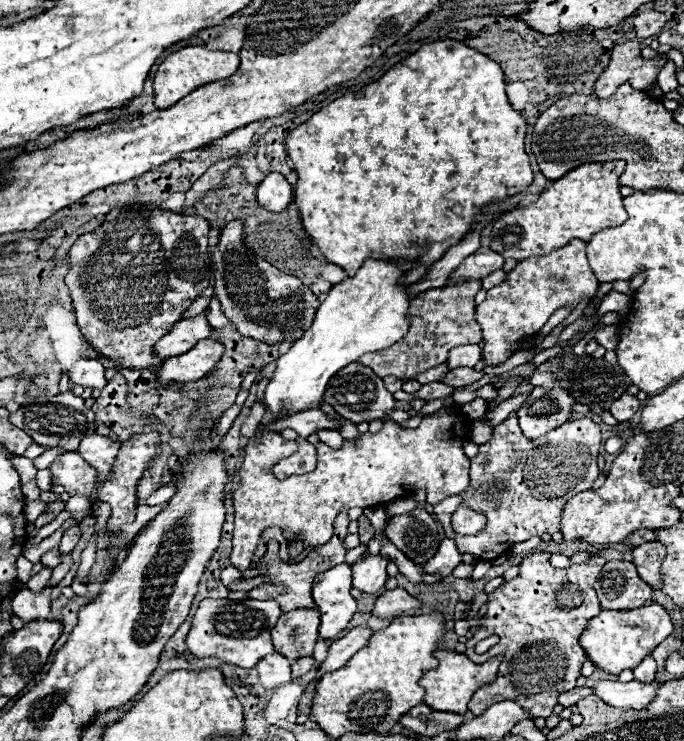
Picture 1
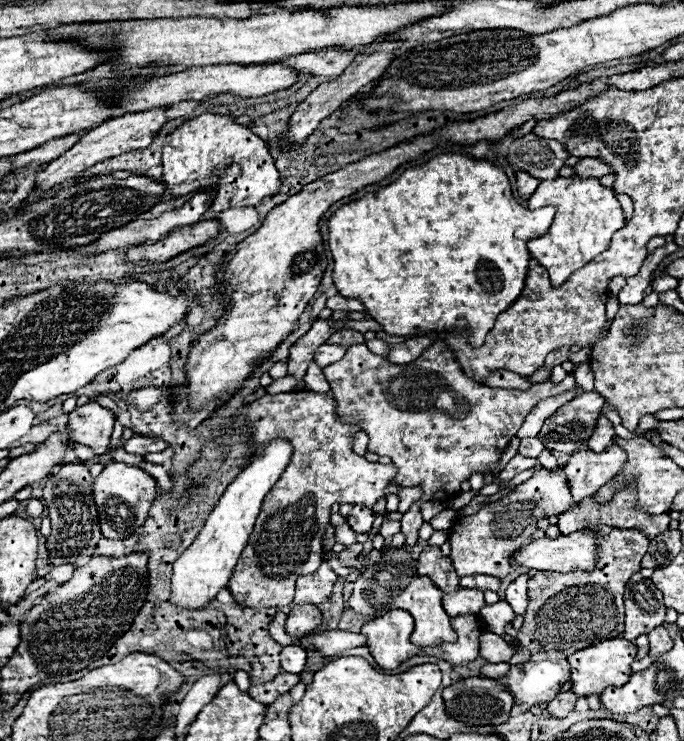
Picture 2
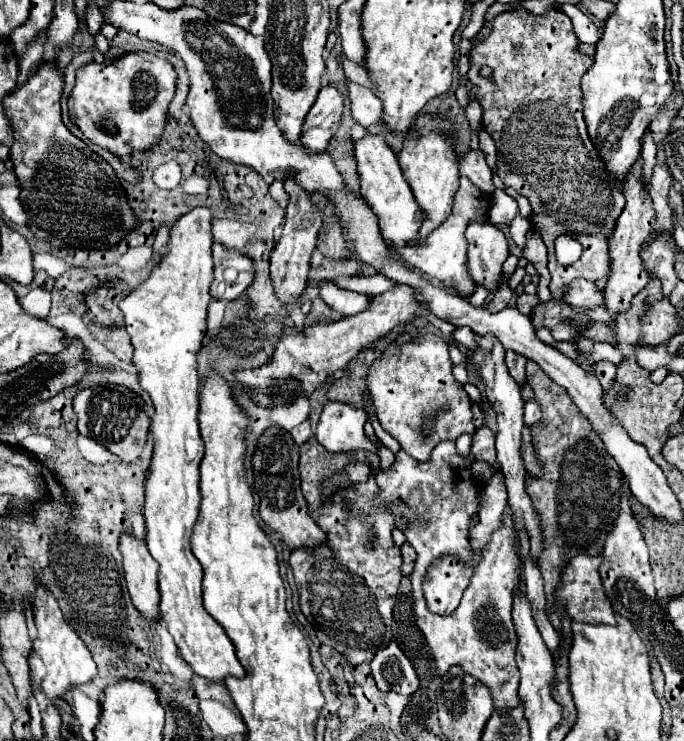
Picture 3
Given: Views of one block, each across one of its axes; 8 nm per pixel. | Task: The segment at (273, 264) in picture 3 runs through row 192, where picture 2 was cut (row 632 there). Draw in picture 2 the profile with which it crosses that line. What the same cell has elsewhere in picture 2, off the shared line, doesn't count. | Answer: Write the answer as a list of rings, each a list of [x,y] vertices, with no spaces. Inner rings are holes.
[[[300,604],[300,608],[292,606],[292,612],[286,618],[286,632],[292,636],[306,636],[308,632],[316,630],[322,624],[322,612],[314,604]]]

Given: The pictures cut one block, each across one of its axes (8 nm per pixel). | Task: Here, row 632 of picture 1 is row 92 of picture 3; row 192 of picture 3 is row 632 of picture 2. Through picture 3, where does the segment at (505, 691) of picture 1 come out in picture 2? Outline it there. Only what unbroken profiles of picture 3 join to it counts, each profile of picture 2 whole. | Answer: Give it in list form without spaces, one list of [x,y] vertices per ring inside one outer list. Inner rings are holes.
[[[590,526],[582,532],[598,534],[598,560],[594,570],[572,572],[536,572],[528,580],[528,610],[524,624],[514,636],[514,644],[520,644],[532,652],[530,662],[512,666],[510,674],[502,678],[512,692],[516,704],[542,704],[552,700],[560,686],[570,680],[570,668],[566,658],[582,648],[594,646],[602,640],[620,638],[624,632],[624,586],[632,574],[640,572],[640,560],[648,550],[648,538],[636,530],[616,530],[608,526]]]

